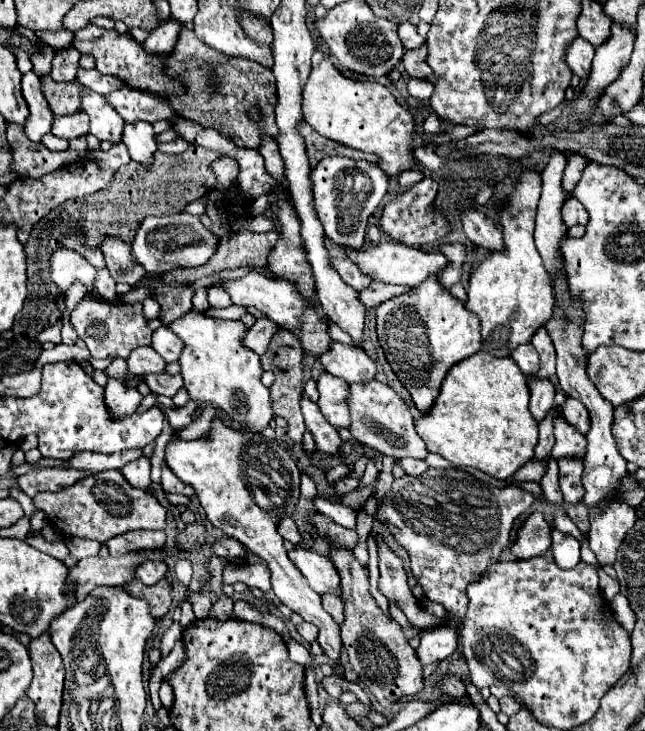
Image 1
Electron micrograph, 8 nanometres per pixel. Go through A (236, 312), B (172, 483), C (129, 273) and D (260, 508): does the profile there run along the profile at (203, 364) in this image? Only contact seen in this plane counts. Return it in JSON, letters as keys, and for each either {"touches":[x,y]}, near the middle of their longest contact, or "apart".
{"A":{"touches":[219,317]},"B":"apart","C":"apart","D":{"touches":[251,433]}}

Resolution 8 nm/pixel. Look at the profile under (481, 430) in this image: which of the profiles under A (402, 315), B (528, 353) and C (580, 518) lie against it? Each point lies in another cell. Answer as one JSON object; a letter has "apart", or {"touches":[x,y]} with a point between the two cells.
{"A":{"touches":[446,374]},"B":{"touches":[518,366]},"C":"apart"}

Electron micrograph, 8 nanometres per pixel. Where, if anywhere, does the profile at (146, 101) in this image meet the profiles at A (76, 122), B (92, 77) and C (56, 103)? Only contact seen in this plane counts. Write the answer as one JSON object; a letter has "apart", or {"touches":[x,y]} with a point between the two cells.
{"A":"apart","B":{"touches":[114,90]},"C":"apart"}

